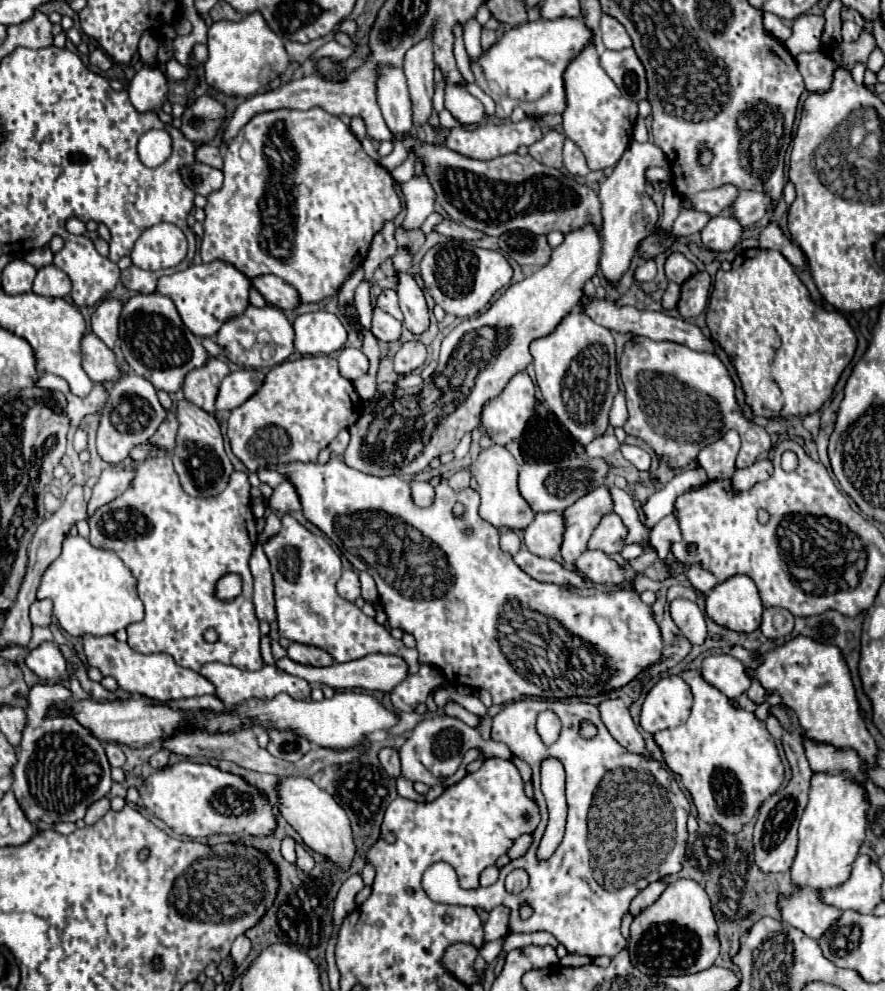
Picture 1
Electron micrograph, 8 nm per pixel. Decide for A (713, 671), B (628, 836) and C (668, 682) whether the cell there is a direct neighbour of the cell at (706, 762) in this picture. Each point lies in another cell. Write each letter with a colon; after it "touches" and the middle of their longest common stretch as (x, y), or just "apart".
A: touches (715, 686)
B: touches (670, 770)
C: touches (690, 708)

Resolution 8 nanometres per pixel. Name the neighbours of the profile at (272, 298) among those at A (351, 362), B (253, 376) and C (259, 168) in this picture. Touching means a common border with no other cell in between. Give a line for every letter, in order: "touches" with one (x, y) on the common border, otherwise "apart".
A: apart
B: apart
C: touches (280, 279)

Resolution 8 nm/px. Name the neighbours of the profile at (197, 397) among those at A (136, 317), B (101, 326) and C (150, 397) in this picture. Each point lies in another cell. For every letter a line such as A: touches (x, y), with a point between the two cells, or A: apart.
A: touches (192, 369)
B: apart
C: apart

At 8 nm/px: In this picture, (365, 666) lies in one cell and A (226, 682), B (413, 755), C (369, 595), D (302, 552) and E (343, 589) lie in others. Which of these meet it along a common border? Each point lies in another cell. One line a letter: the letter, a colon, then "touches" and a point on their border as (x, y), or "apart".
A: touches (294, 675)
B: apart
C: apart
D: touches (378, 653)
E: apart

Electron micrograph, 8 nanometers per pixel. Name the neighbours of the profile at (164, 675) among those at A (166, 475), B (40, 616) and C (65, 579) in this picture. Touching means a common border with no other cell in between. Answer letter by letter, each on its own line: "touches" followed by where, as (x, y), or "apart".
A: touches (164, 653)
B: apart
C: touches (97, 635)

